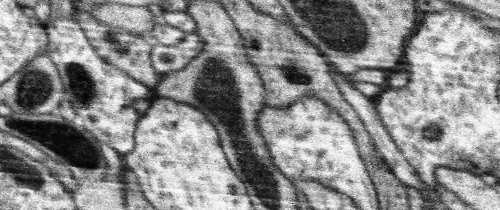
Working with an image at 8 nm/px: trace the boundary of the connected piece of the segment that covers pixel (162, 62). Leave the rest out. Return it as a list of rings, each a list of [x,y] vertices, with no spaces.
[[[193,32],[172,45],[156,44],[155,49],[152,50],[152,63],[155,64],[156,71],[161,74],[178,72],[202,51],[203,39]]]

